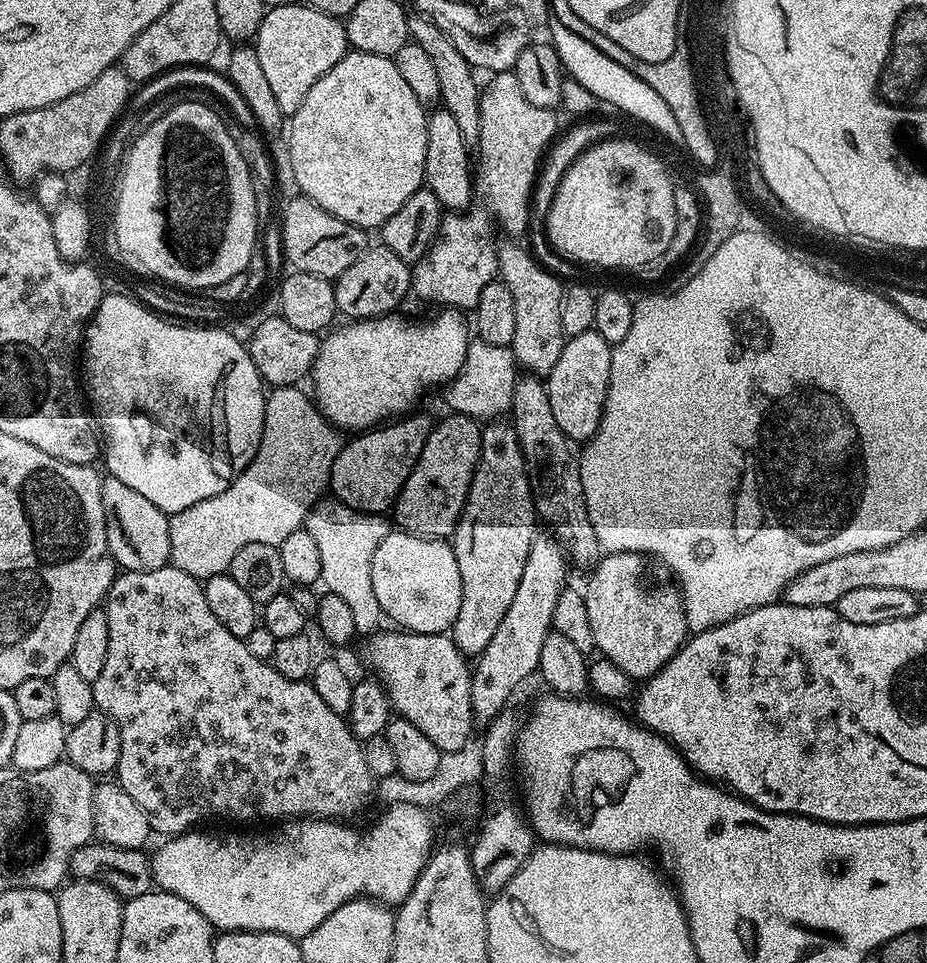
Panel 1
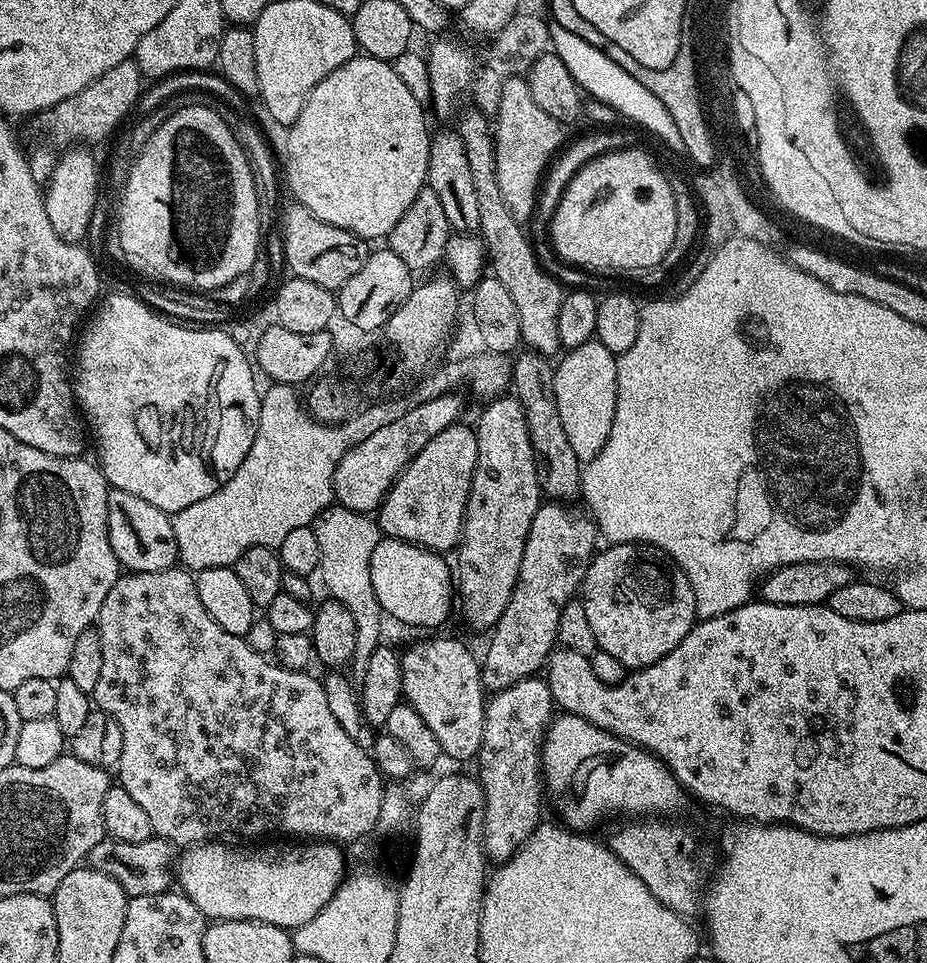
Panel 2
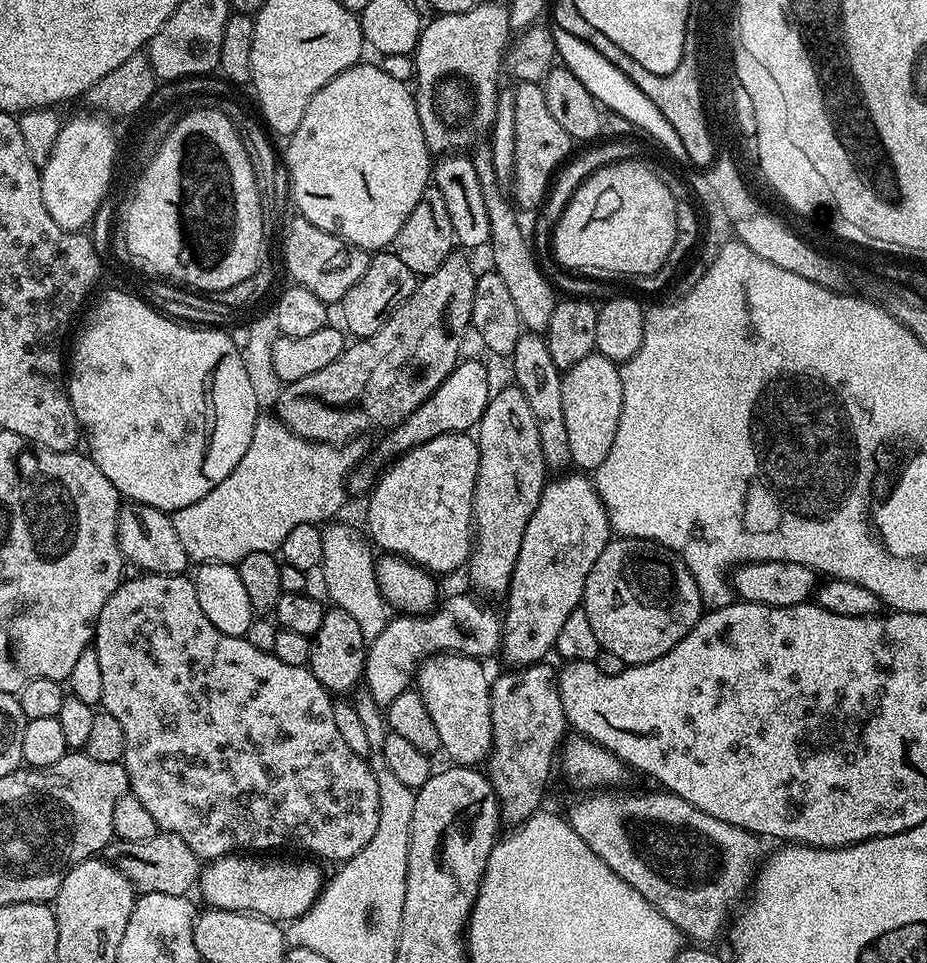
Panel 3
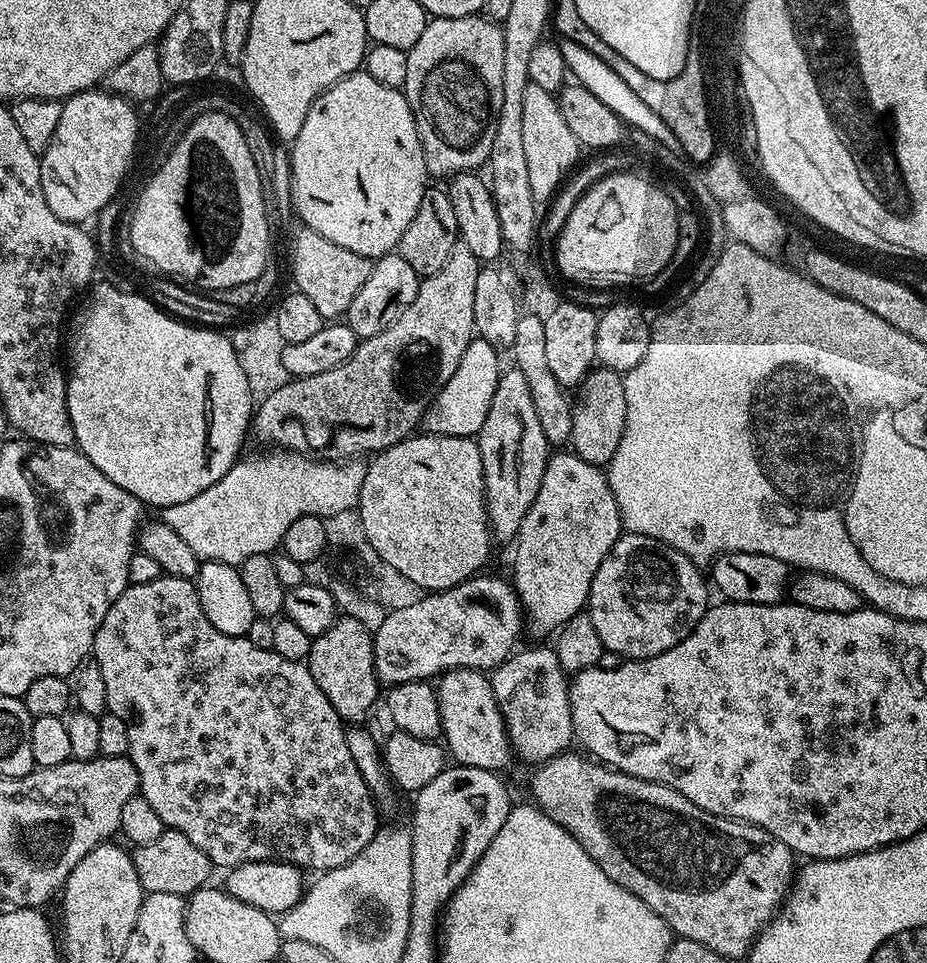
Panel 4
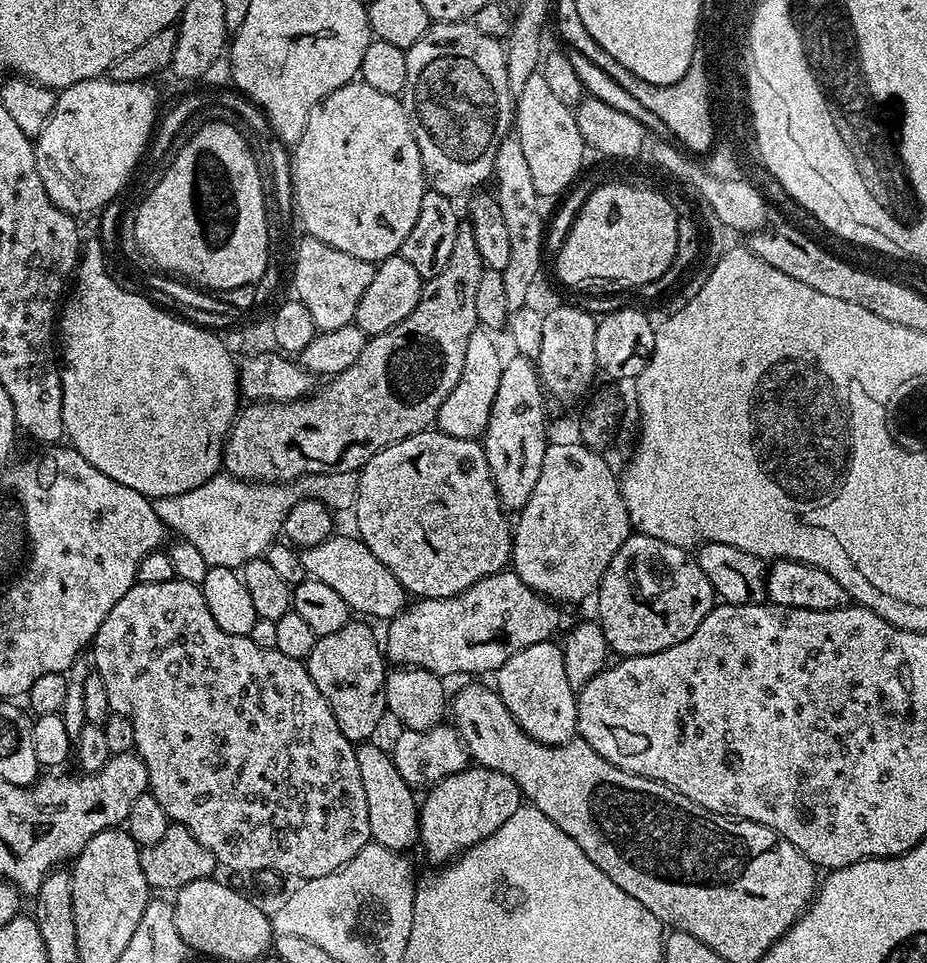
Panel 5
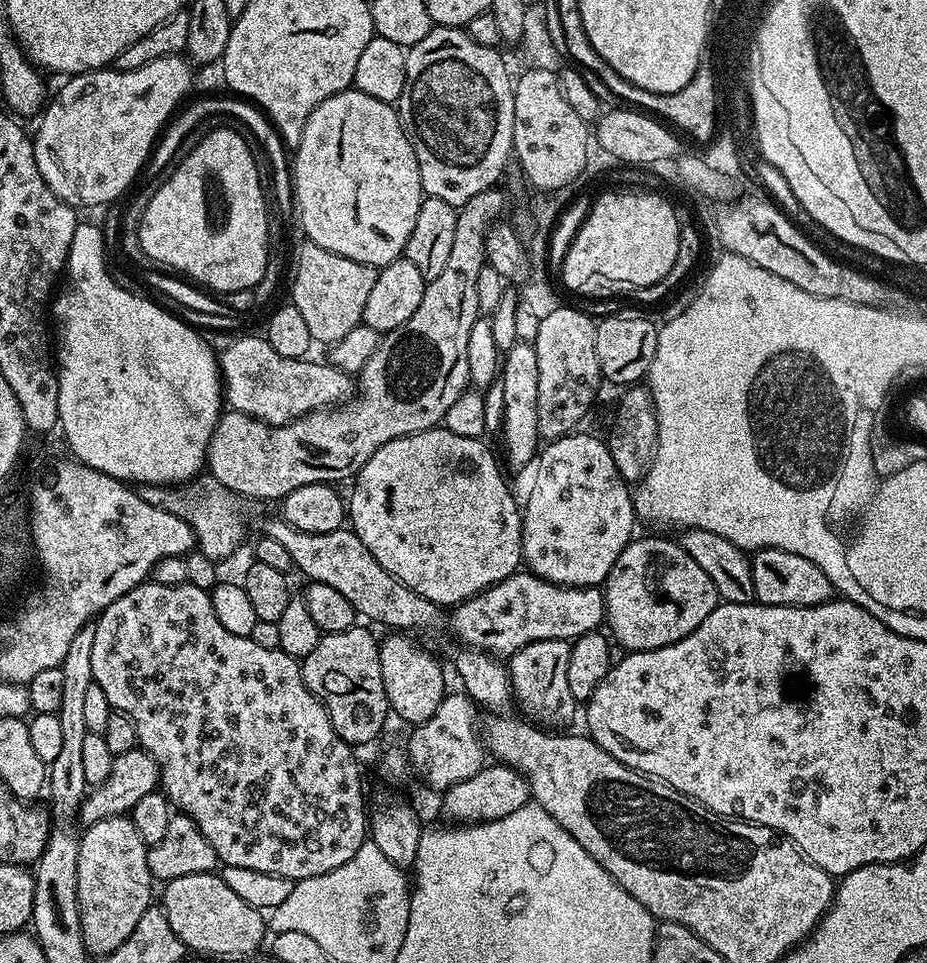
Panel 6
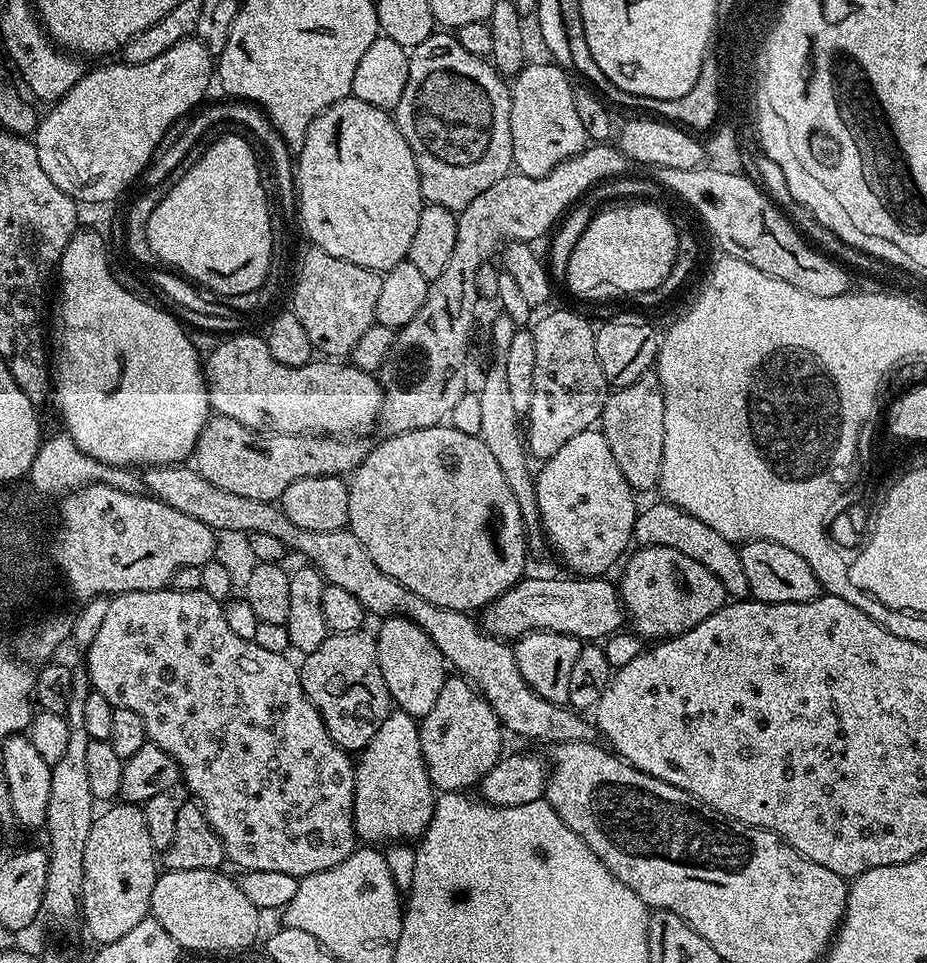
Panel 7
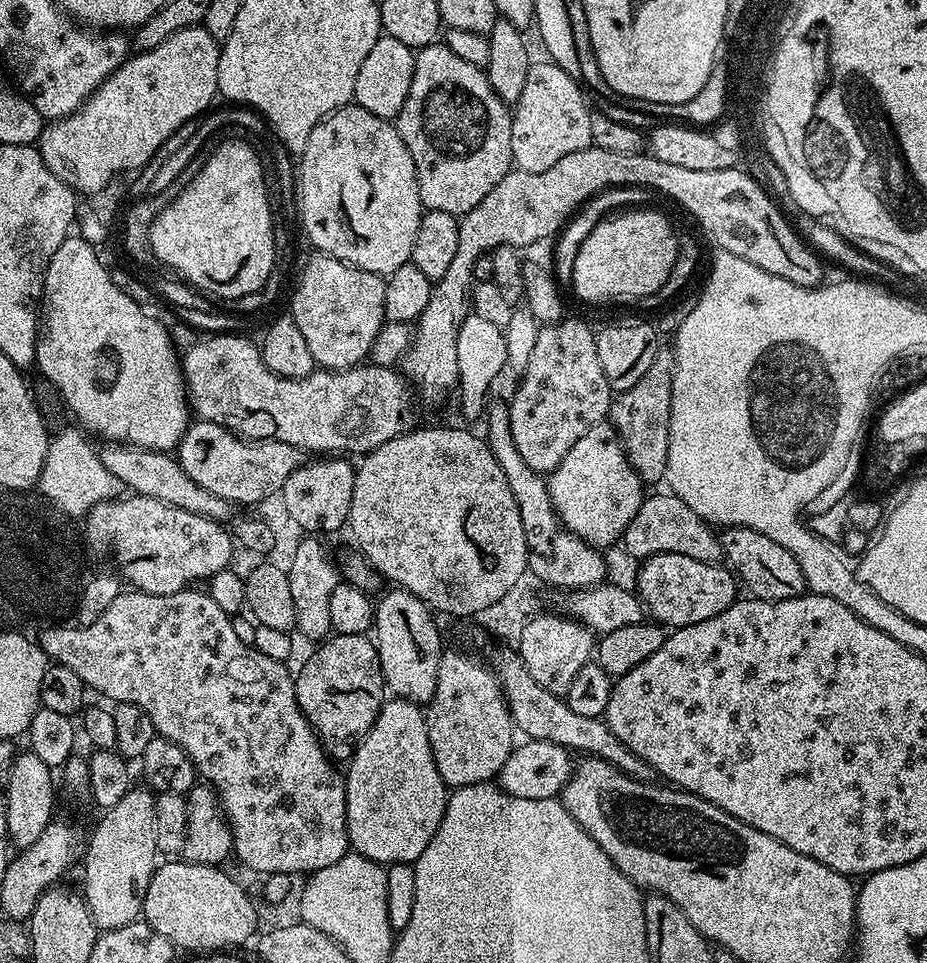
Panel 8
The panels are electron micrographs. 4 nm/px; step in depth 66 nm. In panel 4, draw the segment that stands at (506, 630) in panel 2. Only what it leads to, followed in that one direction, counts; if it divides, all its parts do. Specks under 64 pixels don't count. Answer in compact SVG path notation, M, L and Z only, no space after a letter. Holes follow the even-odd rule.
M571 450L553 451L542 474L542 486L538 486L538 494L530 510L526 510L526 518L522 518L520 533L514 541L516 557L512 560L510 580L520 597L529 633L532 631L536 636L551 637L561 624L570 622L570 618L585 611L594 574L598 574L602 558L610 554L620 535L622 525L618 502L608 485L605 469L599 464L578 458Z

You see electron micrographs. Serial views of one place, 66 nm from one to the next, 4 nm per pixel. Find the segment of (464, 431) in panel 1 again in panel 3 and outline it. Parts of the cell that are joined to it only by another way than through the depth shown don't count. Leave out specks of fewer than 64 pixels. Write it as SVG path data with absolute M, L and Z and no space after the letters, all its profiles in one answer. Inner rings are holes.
M463 432L443 433L440 437L423 442L416 448L402 453L391 461L388 469L371 485L368 498L367 535L381 553L402 556L419 564L427 572L456 572L465 567L472 555L474 525L472 503L474 486L478 478L480 446L471 435Z

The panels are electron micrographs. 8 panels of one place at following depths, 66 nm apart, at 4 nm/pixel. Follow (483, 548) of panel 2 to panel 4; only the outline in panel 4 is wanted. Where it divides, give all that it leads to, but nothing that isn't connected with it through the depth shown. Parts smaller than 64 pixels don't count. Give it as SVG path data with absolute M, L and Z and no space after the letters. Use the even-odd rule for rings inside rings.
M515 366L505 367L500 374L493 401L490 402L489 414L483 423L475 442L482 454L482 470L484 471L484 501L488 507L488 522L492 535L497 541L515 541L520 533L522 518L526 518L526 510L534 502L538 494L538 486L542 486L542 474L548 465L550 445L542 425L538 423L538 414L534 410L534 397L530 394L530 385L526 382L522 370Z

